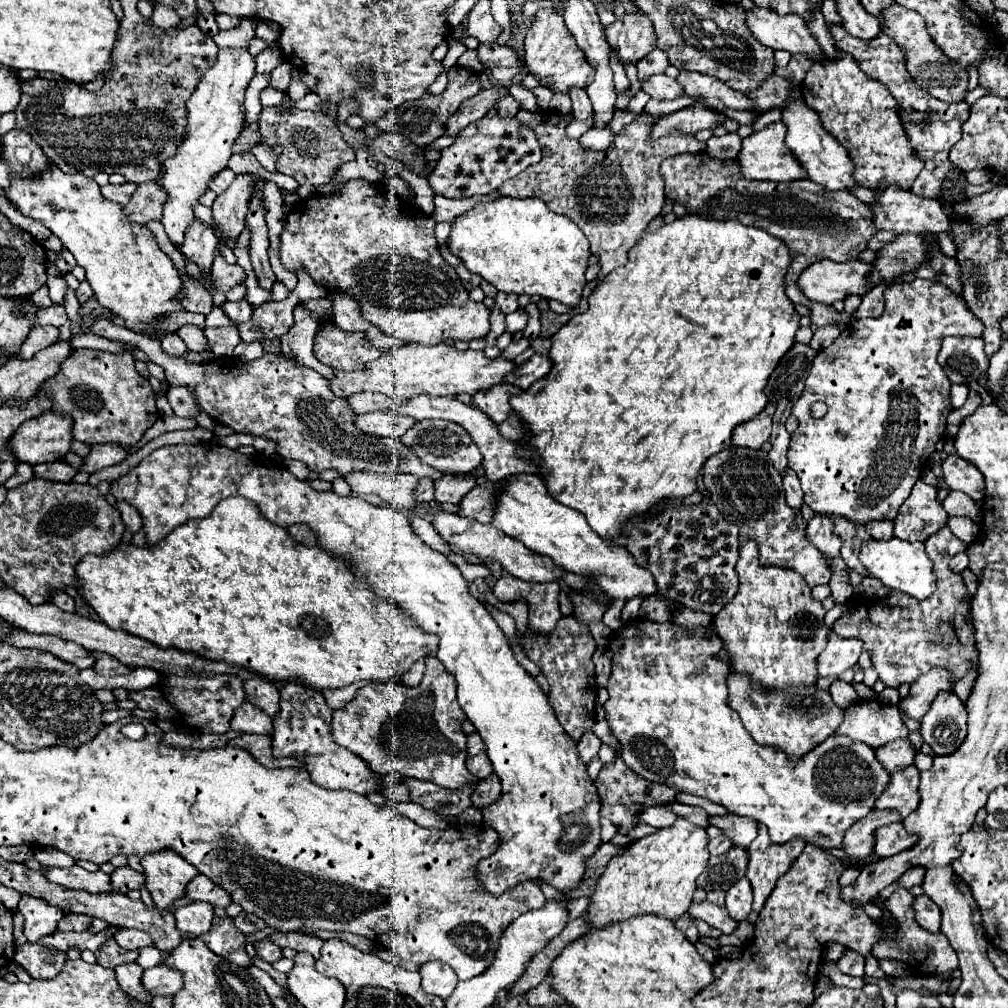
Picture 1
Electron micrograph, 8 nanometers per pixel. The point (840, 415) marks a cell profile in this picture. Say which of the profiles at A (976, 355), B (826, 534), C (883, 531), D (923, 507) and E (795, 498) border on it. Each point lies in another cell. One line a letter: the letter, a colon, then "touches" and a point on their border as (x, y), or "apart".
A: touches (940, 349)
B: touches (824, 512)
C: touches (879, 520)
D: touches (906, 499)
E: touches (799, 483)

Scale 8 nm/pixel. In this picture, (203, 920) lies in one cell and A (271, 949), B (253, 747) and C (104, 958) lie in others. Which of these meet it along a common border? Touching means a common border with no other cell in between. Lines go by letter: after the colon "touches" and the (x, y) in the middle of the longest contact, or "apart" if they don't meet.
A: apart
B: apart
C: apart

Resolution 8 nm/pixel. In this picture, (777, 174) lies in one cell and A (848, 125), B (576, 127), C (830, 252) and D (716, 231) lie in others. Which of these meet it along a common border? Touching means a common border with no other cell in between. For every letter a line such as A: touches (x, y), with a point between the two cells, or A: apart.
A: apart
B: apart
C: touches (764, 180)
D: apart

